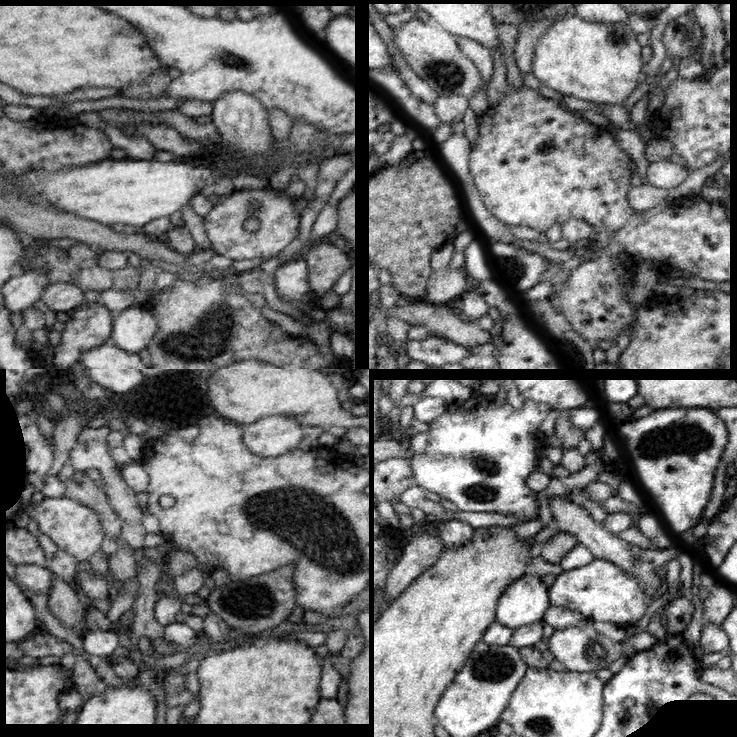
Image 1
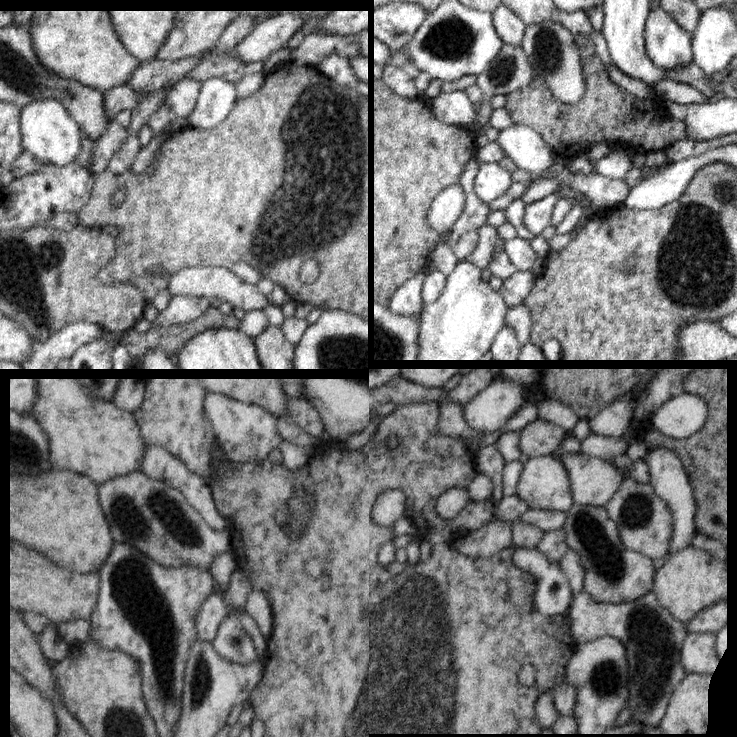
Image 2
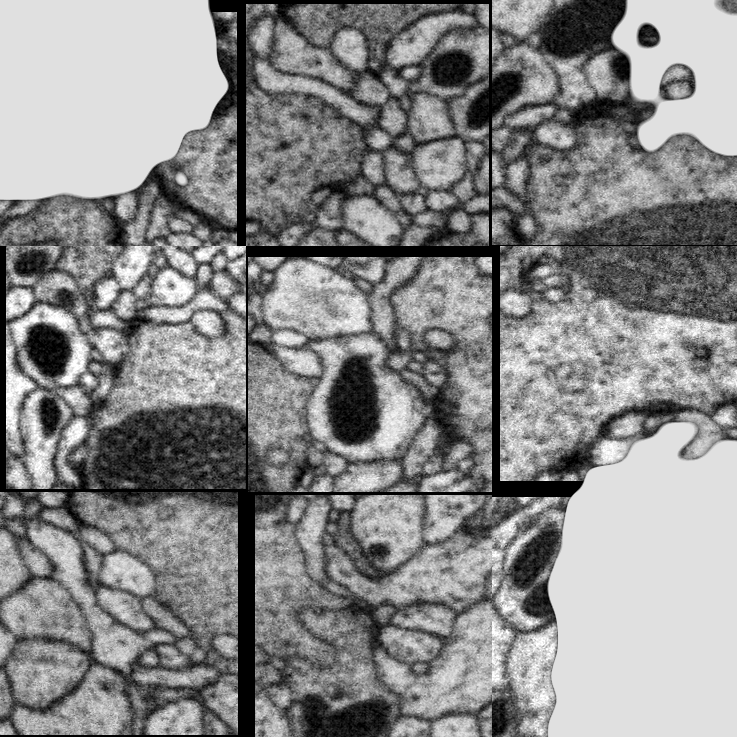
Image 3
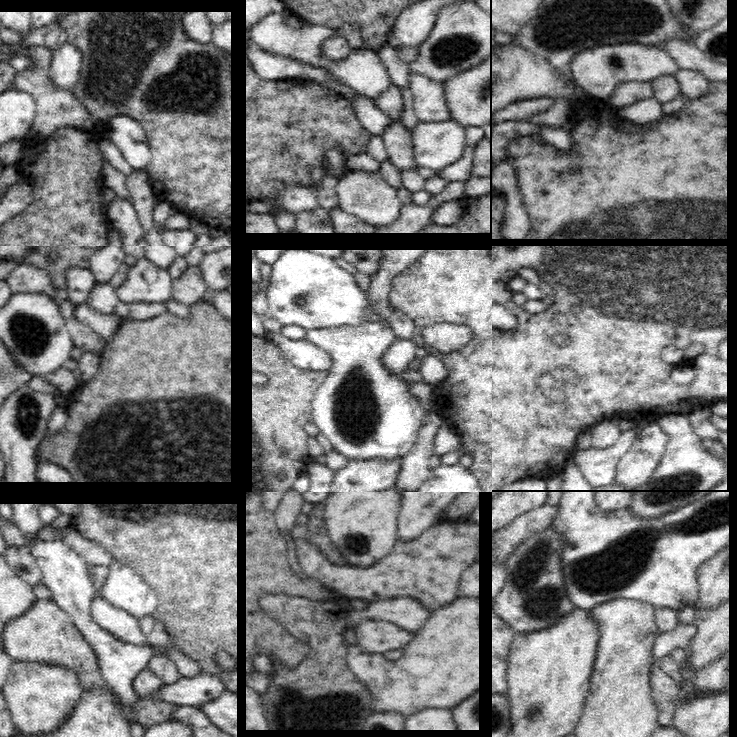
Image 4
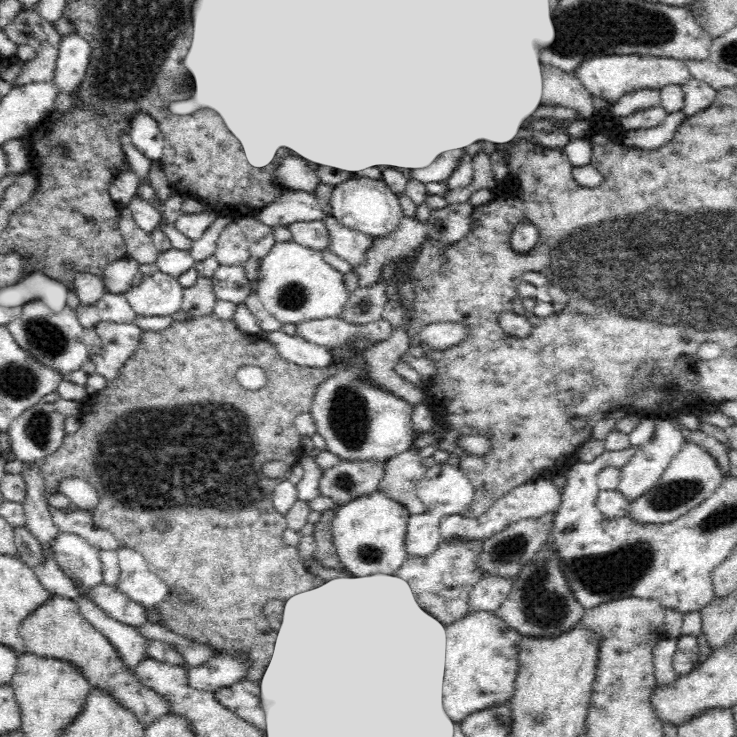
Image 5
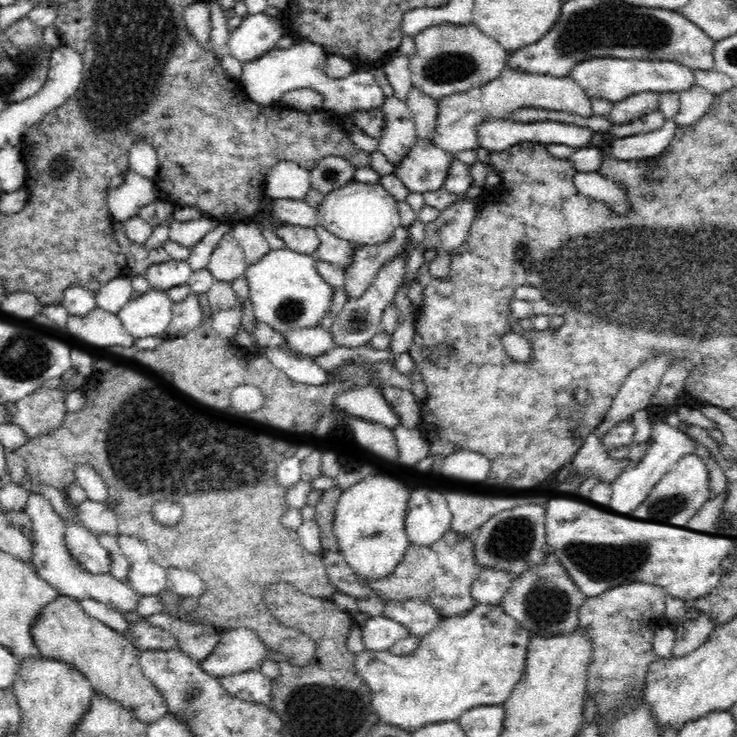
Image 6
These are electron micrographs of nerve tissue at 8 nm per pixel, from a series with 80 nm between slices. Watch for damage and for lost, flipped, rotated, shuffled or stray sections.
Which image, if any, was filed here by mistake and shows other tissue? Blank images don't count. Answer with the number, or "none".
1

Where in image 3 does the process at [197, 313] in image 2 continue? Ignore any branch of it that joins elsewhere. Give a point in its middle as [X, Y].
[455, 572]

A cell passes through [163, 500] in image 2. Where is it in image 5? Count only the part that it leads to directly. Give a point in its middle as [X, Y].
[542, 605]

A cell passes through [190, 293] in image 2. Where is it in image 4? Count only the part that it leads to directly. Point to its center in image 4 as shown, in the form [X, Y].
[291, 508]

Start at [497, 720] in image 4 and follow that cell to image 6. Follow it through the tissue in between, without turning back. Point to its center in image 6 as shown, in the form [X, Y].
[483, 724]

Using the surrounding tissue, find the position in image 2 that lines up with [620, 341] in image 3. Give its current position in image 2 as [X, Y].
[345, 620]

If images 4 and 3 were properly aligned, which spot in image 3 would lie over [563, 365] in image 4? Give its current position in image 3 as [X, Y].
[581, 356]

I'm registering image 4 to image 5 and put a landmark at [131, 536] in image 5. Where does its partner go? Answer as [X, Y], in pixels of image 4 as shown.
[122, 549]

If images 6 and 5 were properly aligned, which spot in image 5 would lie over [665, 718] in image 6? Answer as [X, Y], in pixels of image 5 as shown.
[662, 728]

